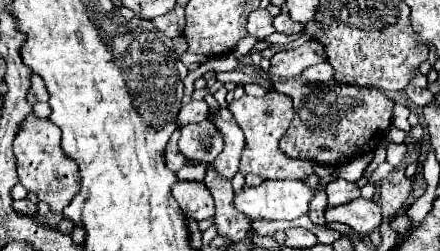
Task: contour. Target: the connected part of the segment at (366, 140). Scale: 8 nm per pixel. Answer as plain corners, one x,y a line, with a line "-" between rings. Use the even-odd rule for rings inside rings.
301,79
273,81
277,93
285,93
293,101
293,121
279,141
280,150
295,159
315,161
319,165
343,165
353,157
375,151
387,137
393,117
393,101
369,87
351,85
311,85

